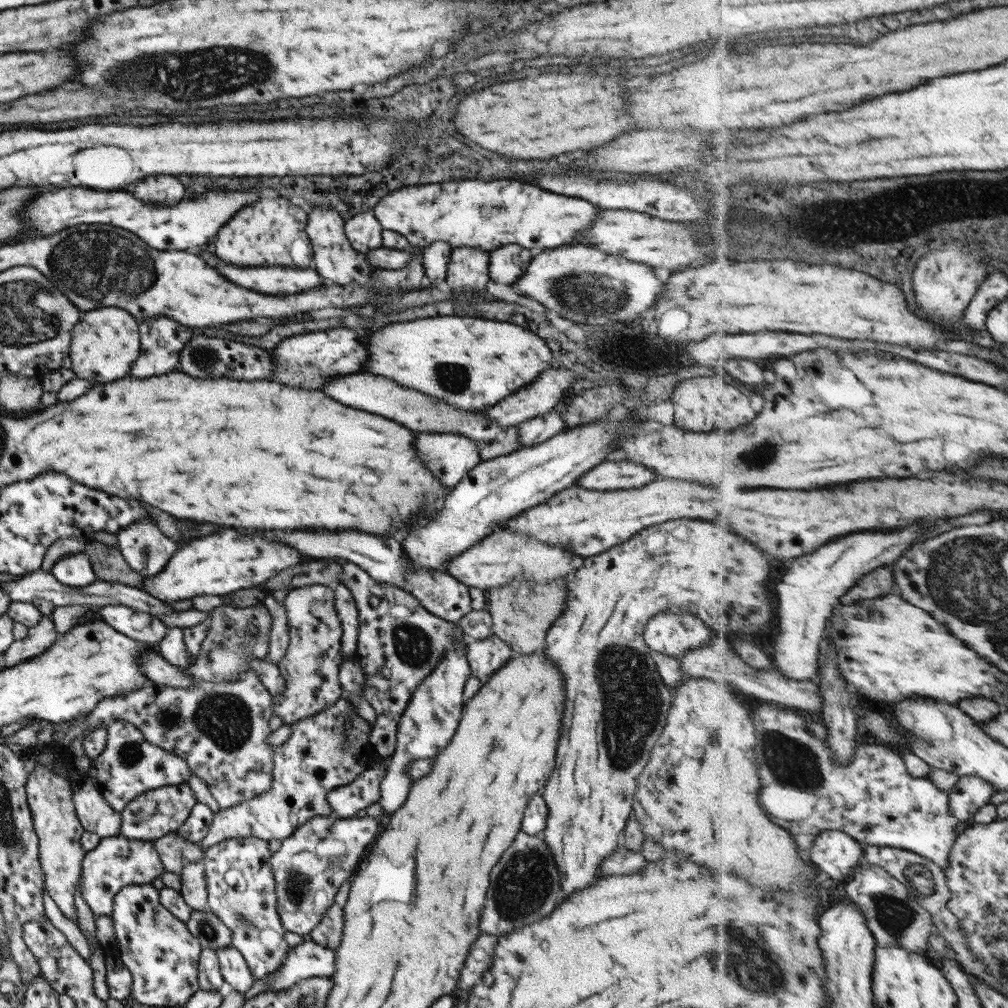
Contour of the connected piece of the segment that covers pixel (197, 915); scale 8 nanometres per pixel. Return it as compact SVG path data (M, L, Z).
M208 908L204 911L192 909L184 925L197 939L201 949L216 951L231 944L231 931Z

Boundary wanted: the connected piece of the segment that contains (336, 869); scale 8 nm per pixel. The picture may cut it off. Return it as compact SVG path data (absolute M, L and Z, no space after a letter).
M329 814L310 818L293 830L287 838L280 839L280 845L270 854L268 863L275 883L276 911L285 931L307 936L317 926L333 904L339 885L354 874L378 834L377 821L372 818L339 818Z

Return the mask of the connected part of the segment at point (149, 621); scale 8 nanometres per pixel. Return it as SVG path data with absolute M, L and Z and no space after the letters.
M108 604L97 607L97 618L112 627L119 634L131 640L144 642L146 646L158 650L159 642L168 633L169 628L159 622L159 618L120 604Z

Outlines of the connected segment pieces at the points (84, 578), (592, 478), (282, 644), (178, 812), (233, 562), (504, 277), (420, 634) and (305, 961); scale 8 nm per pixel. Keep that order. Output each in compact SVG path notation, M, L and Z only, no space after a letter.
M84 553L65 555L53 564L50 573L57 582L69 588L81 588L96 580L89 559Z
M600 462L593 469L587 470L575 486L584 490L613 491L643 487L655 478L651 470L645 470L641 464L631 462Z
M265 595L261 606L268 610L271 618L271 629L268 632L268 651L265 660L276 665L283 658L288 645L287 617L281 604L271 595Z
M187 783L167 785L141 794L129 801L119 812L121 820L118 834L131 840L152 841L175 832L188 817L196 796Z
M225 530L217 534L209 534L197 539L191 539L185 546L181 546L169 558L167 565L160 573L142 577L140 588L164 602L175 600L190 600L194 596L229 595L240 588L251 588L265 582L277 571L288 566L305 562L306 558L293 552L291 548L273 542L265 542L257 534L249 534L245 530Z
M515 244L493 249L488 255L488 278L499 284L512 284L527 268L532 250Z
M344 561L340 563L337 584L343 585L349 590L357 609L358 631L355 657L358 660L356 663L362 667L365 675L364 682L366 683L364 686L366 687L362 690L364 692L364 698L375 712L375 722L372 726L372 731L369 733L368 743L379 758L390 757L390 754L395 748L397 722L399 722L410 694L433 670L433 667L439 662L442 654L452 647L455 638L457 638L457 641L464 648L467 646L469 640L459 631L459 628L455 624L443 621L433 616L433 614L429 614L429 611L425 610L413 595L390 584L375 582L356 564Z
M305 937L301 944L288 947L283 963L263 978L267 984L265 992L287 990L296 981L311 977L330 978L335 971L334 961L335 951L332 948Z

